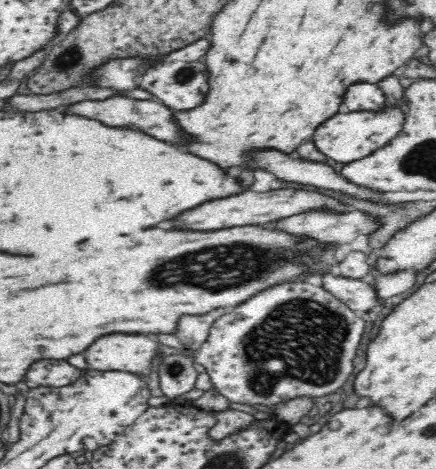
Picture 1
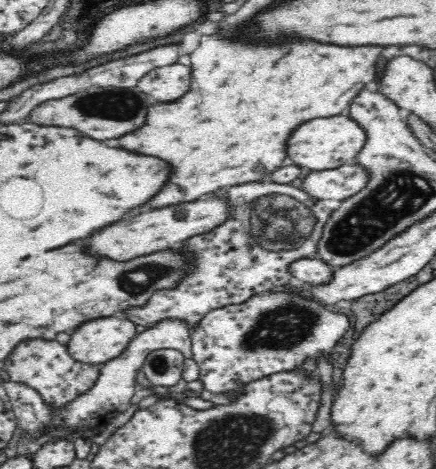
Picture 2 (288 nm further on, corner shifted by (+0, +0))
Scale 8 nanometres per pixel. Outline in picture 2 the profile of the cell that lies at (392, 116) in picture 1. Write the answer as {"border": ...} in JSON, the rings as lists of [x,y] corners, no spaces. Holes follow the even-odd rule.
{"border":[[[350,116],[316,118],[296,128],[296,132],[292,134],[292,140],[288,140],[288,164],[308,168],[310,172],[334,170],[356,162],[356,158],[360,156],[360,150],[366,148],[366,140],[368,140],[366,130]]]}

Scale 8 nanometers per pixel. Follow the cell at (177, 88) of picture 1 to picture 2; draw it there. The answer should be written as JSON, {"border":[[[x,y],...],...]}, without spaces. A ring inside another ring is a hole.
{"border":[[[172,64],[148,72],[140,82],[138,90],[150,94],[162,102],[174,102],[182,98],[190,88],[190,66]]]}

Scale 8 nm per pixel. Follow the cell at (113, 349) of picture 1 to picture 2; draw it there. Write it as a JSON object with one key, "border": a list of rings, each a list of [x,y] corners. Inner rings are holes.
{"border":[[[118,316],[110,320],[92,320],[92,324],[84,324],[80,332],[74,332],[66,346],[78,362],[104,366],[128,350],[128,344],[138,336],[136,326],[136,322]]]}

